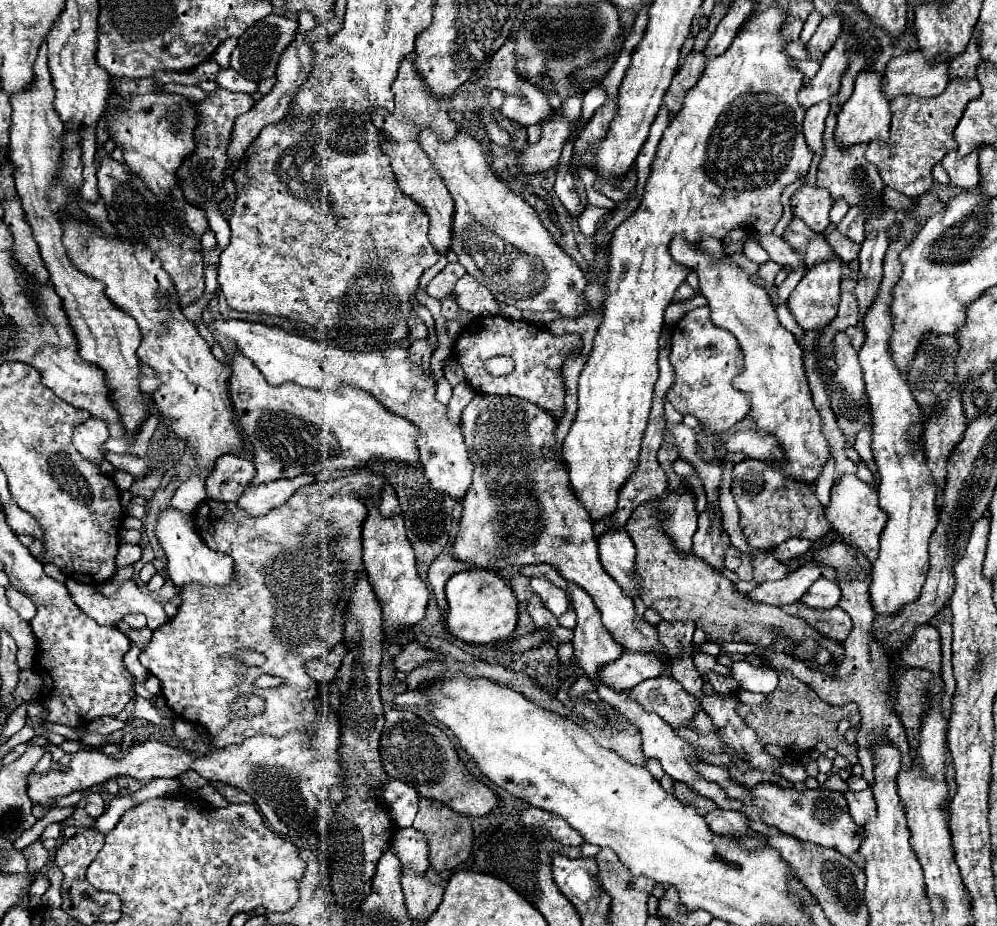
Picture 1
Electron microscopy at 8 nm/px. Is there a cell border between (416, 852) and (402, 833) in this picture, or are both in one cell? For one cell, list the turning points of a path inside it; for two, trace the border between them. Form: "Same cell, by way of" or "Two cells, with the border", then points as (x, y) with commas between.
Same cell, by way of (404, 842)

